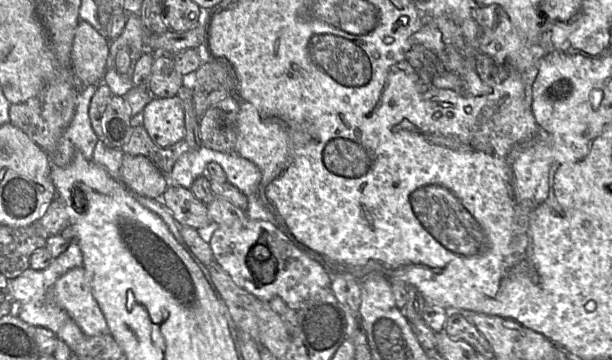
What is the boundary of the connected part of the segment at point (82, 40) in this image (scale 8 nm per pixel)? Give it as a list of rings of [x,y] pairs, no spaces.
[[[79,20],[72,46],[72,70],[84,86],[103,84],[110,41],[89,23]]]

